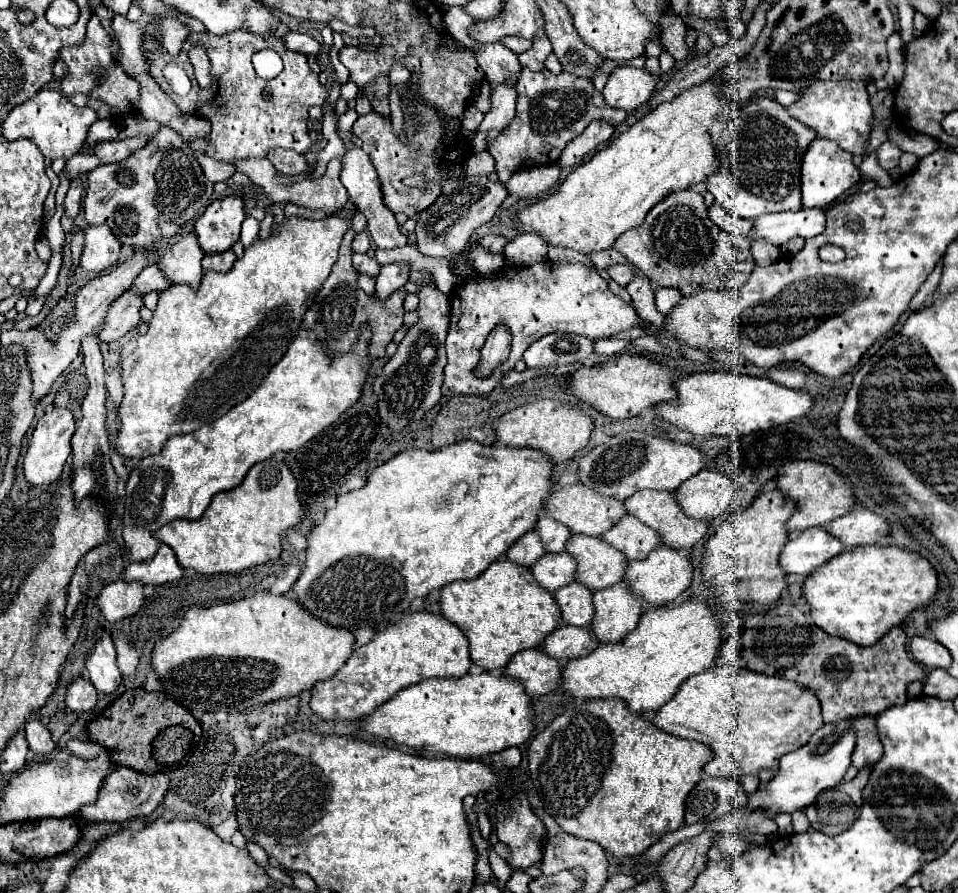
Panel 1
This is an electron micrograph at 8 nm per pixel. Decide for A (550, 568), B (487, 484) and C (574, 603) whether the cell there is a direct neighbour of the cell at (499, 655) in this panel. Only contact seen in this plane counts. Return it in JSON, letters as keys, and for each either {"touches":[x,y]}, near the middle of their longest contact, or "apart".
{"A":{"touches":[538,583]},"B":{"touches":[474,577]},"C":{"touches":[558,606]}}

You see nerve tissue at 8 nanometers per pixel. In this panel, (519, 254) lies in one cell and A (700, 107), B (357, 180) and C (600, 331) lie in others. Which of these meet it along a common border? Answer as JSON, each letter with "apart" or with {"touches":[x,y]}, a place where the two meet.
{"A":{"touches":[538,234]},"B":"apart","C":{"touches":[534,262]}}

